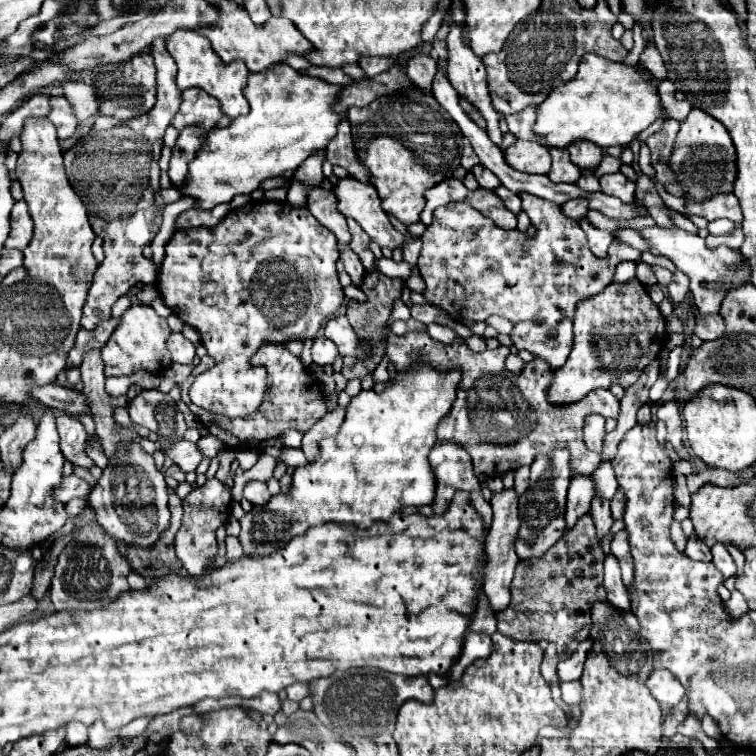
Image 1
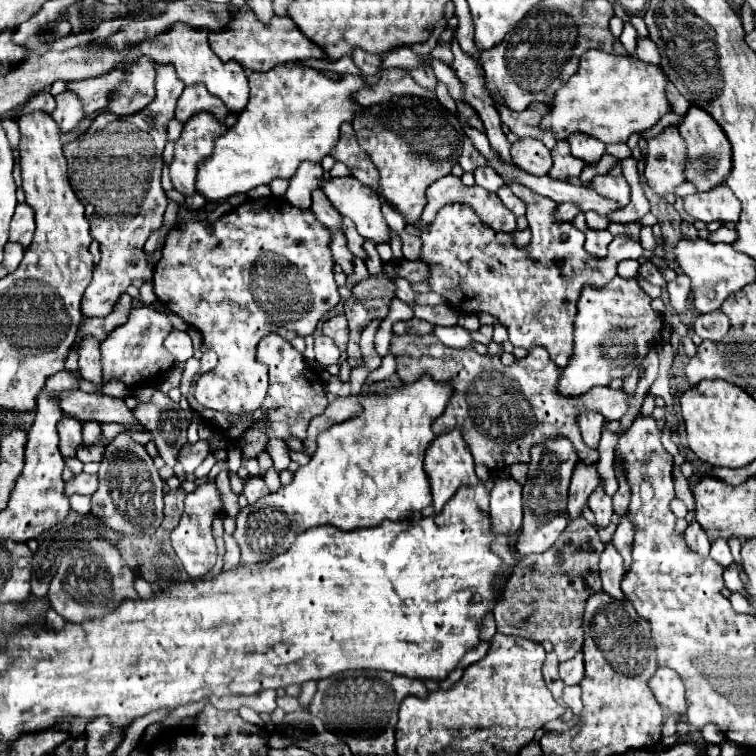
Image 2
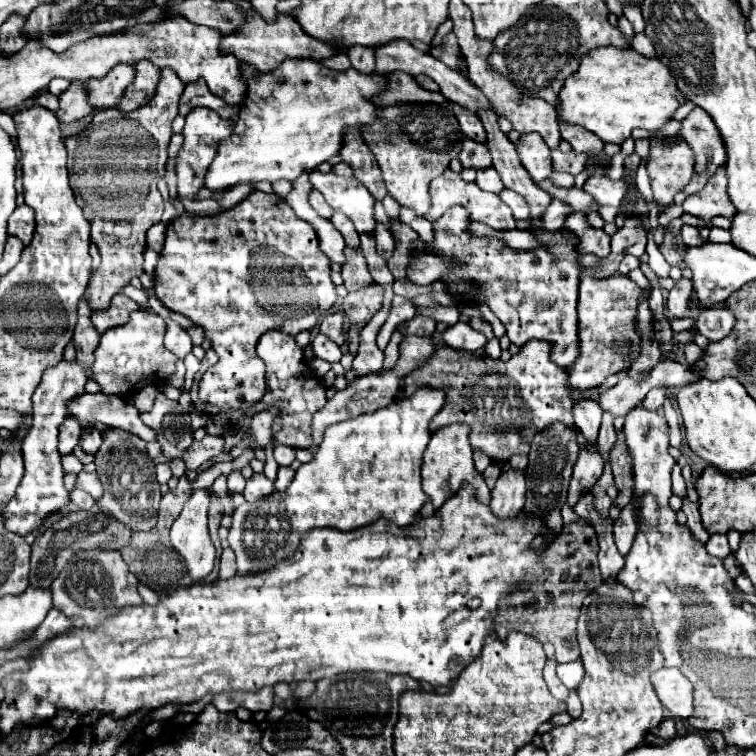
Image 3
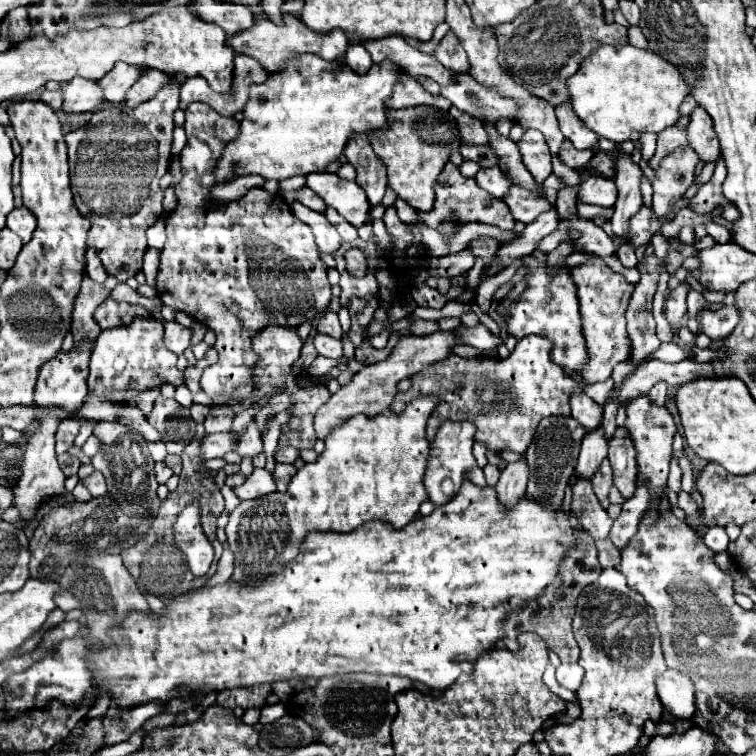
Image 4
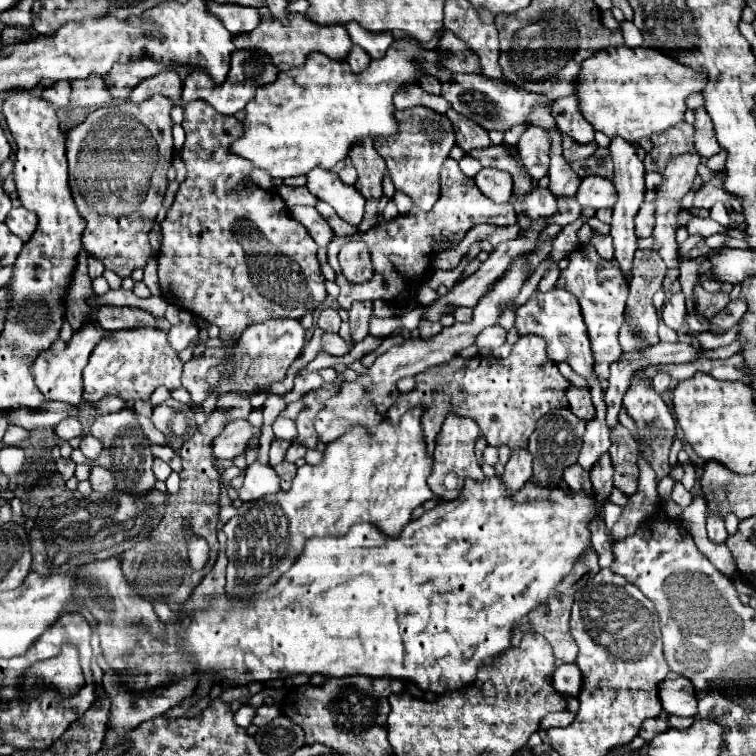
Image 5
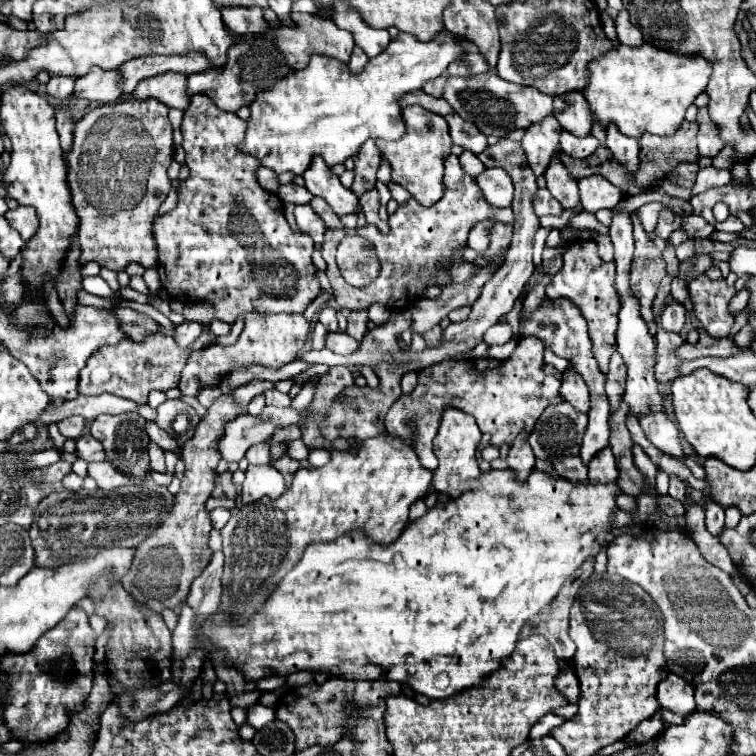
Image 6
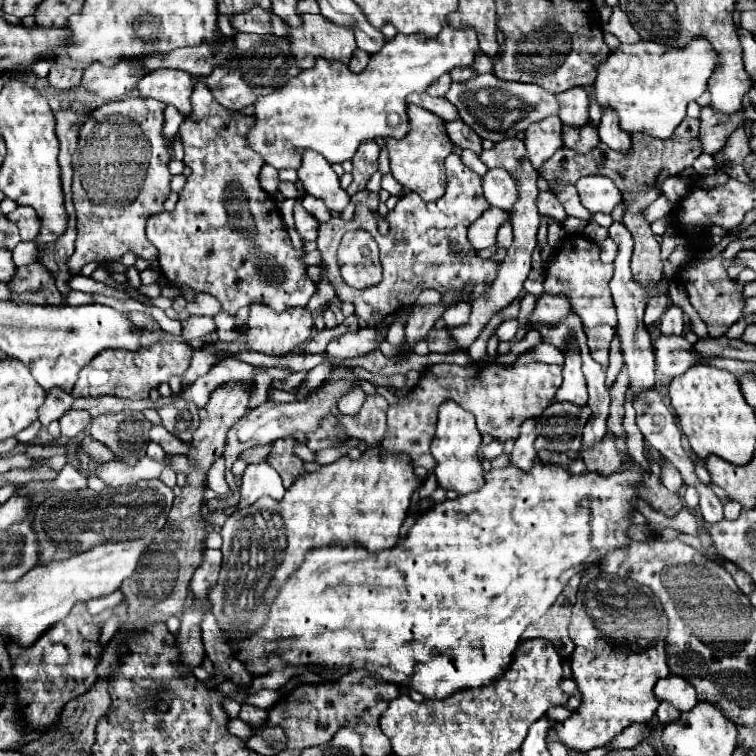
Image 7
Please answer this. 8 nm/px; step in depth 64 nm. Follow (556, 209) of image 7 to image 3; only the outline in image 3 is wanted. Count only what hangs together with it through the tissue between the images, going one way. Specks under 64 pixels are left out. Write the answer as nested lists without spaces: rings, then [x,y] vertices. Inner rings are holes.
[[[504,190],[500,192],[500,198],[502,202],[506,202],[514,214],[516,220],[526,220],[528,222],[528,216],[530,216],[530,208],[528,208],[528,202],[518,194],[518,192],[512,192],[512,190]]]

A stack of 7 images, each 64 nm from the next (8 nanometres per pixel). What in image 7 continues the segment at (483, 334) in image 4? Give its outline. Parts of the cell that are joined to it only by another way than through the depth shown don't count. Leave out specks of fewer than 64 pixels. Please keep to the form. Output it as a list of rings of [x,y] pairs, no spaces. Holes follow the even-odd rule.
[[[506,320],[506,322],[502,322],[502,324],[498,326],[498,330],[496,330],[496,332],[498,332],[498,338],[500,338],[500,340],[512,342],[512,340],[516,338],[518,330],[520,330],[518,320]]]

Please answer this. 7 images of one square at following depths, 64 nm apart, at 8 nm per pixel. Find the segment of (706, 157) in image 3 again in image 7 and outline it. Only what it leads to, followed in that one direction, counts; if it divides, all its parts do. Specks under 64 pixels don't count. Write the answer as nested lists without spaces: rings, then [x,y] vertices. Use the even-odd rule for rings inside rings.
[[[704,106],[700,114],[700,140],[702,140],[702,152],[716,154],[726,146],[728,136],[738,128],[738,124],[744,120],[744,108],[740,112],[734,112],[732,116],[724,116],[712,106]]]

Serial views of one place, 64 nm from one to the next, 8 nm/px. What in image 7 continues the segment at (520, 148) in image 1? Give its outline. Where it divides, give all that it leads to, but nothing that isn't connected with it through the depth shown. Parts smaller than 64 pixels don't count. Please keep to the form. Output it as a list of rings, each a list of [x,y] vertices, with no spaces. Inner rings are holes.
[[[548,116],[532,124],[532,128],[528,128],[524,134],[528,158],[534,168],[540,168],[556,150],[562,148],[562,124],[558,116]]]

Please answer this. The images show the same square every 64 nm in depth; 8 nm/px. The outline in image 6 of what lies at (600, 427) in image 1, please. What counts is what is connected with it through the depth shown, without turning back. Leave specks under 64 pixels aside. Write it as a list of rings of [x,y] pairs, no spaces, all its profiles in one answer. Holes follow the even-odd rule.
[[[568,366],[568,370],[564,372],[560,396],[566,402],[570,402],[576,410],[588,412],[588,386],[584,384],[584,378],[572,366]]]

